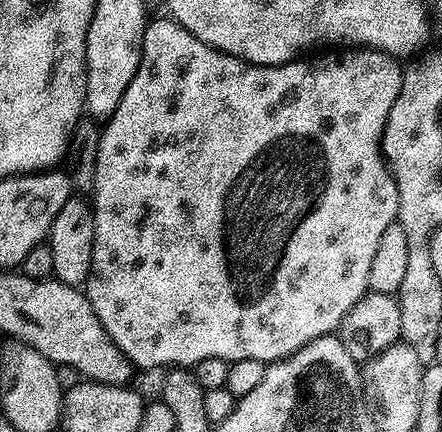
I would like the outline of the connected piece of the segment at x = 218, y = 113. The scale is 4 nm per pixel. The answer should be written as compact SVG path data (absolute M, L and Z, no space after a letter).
M162 18L152 19L148 23L143 35L143 49L141 50L141 62L137 66L137 74L133 74L133 82L125 90L117 110L102 125L99 133L99 145L97 146L97 174L95 175L95 190L93 193L93 211L95 213L95 237L93 238L93 262L87 275L85 295L87 301L93 306L101 326L113 338L113 342L131 360L136 369L159 368L164 366L178 366L180 369L190 369L197 362L205 358L221 358L225 361L240 360L241 358L257 358L262 364L270 364L296 352L298 348L310 342L317 336L332 335L338 329L339 324L345 318L348 310L357 303L368 291L369 266L373 263L373 253L377 251L377 242L381 242L381 234L389 230L389 226L396 223L399 215L399 195L397 194L397 182L395 176L388 167L383 152L383 131L389 118L389 110L393 110L393 102L397 102L397 94L401 90L401 78L403 77L404 65L396 57L376 52L374 48L360 48L358 46L346 50L331 50L328 56L319 56L316 60L311 58L296 58L287 64L250 64L236 56L225 54L189 34L176 20Z

